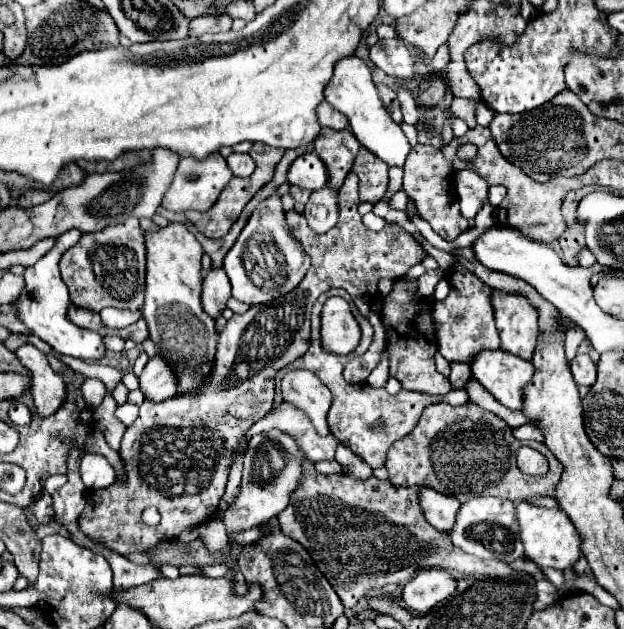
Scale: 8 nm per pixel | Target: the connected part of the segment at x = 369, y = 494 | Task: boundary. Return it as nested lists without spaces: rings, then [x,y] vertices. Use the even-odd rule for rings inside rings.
[[[305,459],[301,483],[297,485],[297,491],[293,491],[293,499],[289,501],[289,507],[281,511],[277,519],[281,531],[287,537],[299,541],[309,551],[309,555],[313,557],[325,579],[333,585],[345,609],[355,607],[357,601],[369,595],[371,589],[381,589],[393,583],[395,585],[407,583],[421,569],[431,569],[431,567],[447,569],[447,571],[453,569],[457,573],[481,577],[483,561],[453,547],[453,543],[449,543],[447,533],[437,531],[425,521],[419,505],[419,491],[421,487],[393,487],[393,483],[375,477],[361,481],[347,473],[321,475],[315,471],[313,463]]]

